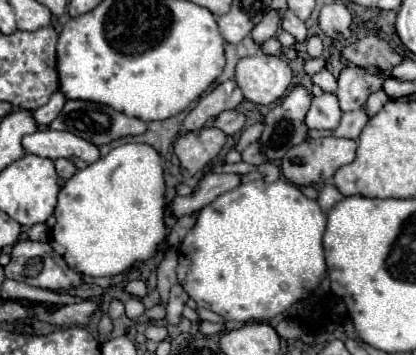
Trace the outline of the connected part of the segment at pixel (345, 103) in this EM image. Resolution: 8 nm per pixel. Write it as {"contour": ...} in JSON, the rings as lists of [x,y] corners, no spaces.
{"contour":[[[344,66],[338,74],[338,100],[340,110],[350,112],[358,110],[366,104],[366,98],[378,90],[382,90],[386,74],[378,70],[378,74],[370,74],[360,66]]]}

